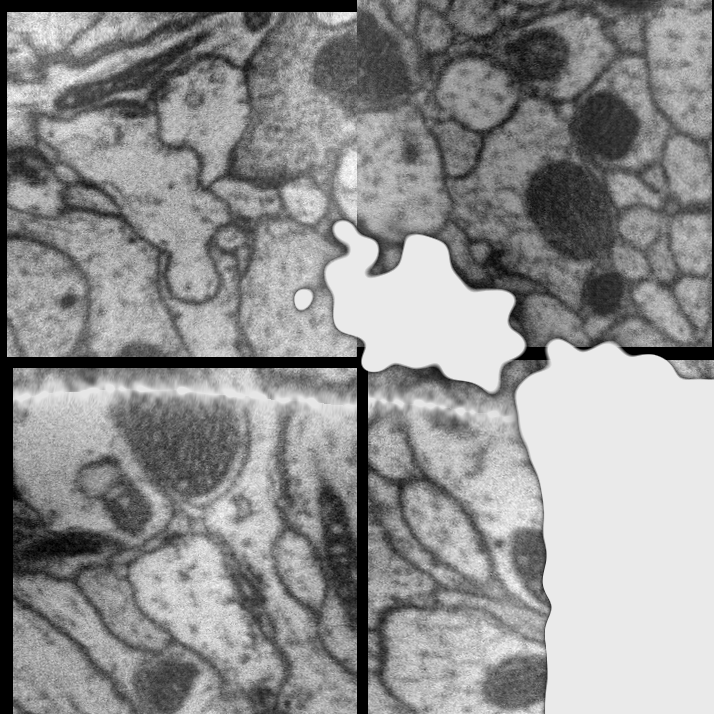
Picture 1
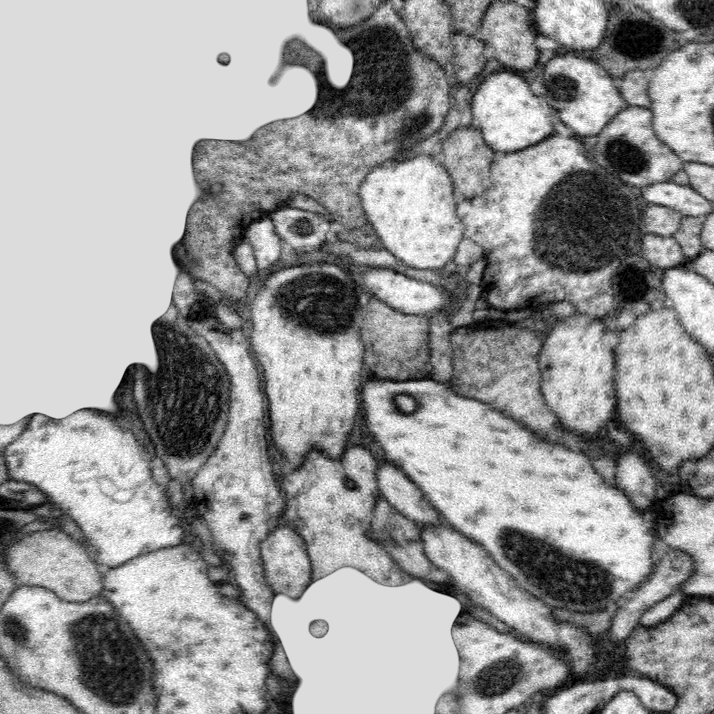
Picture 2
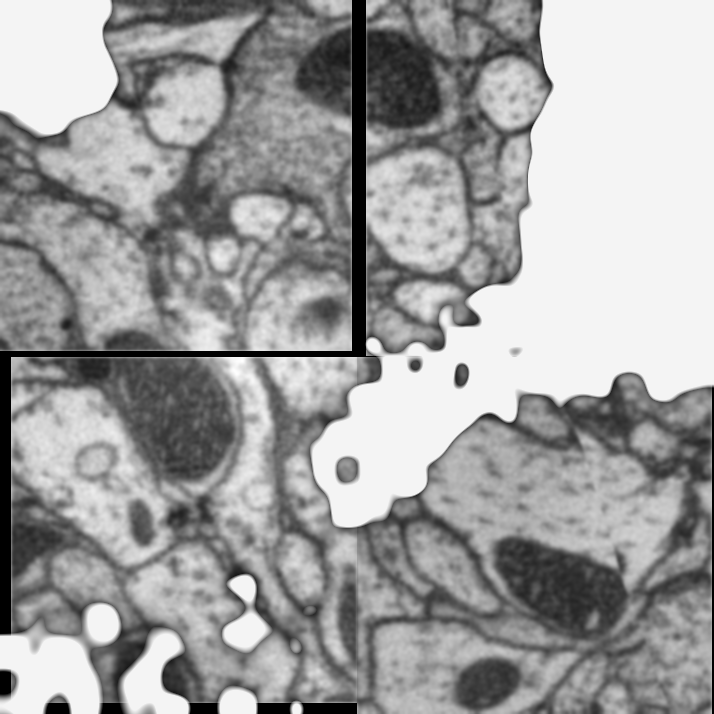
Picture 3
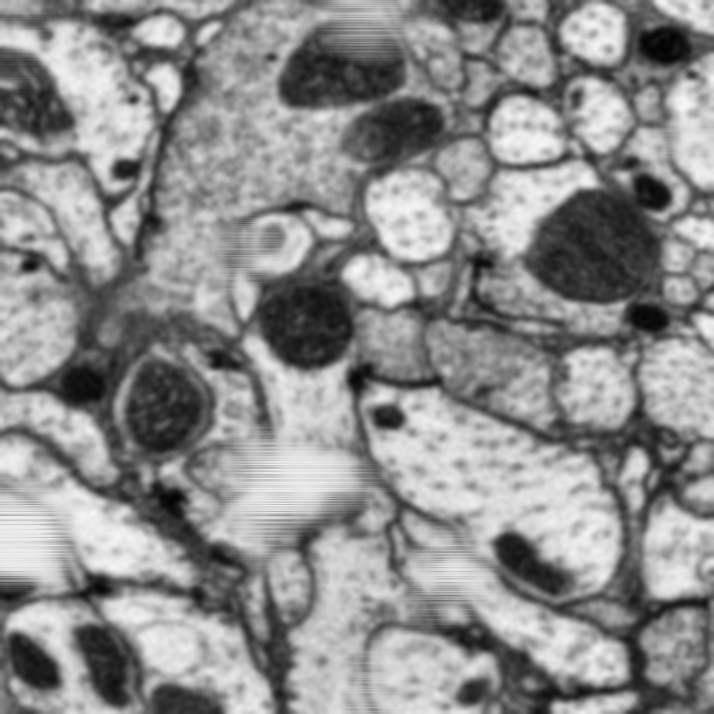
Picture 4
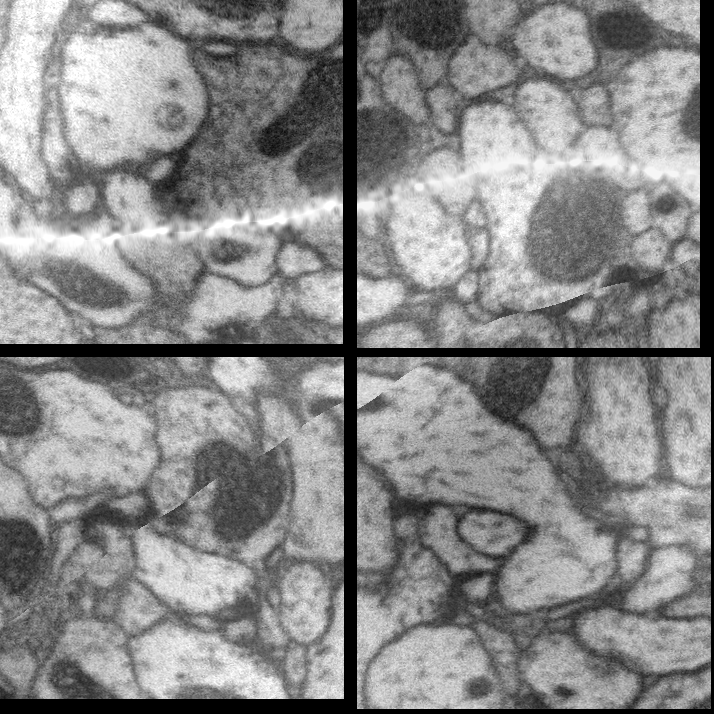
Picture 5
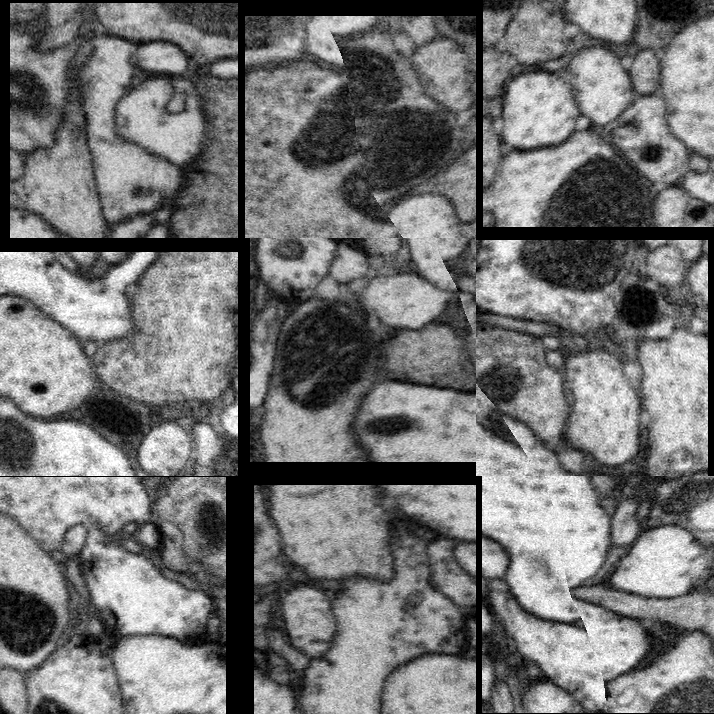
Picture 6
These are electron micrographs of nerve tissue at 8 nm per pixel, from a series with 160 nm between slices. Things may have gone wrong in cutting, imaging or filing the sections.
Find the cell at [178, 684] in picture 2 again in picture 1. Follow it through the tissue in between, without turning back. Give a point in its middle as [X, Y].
[185, 587]

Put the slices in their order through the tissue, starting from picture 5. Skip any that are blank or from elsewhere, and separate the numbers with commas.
5, 6, 4, 2, 3, 1

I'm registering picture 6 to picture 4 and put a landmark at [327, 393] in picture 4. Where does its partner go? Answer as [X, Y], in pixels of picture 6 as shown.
[338, 417]

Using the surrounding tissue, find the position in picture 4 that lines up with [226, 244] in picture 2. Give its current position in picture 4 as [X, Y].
[212, 252]

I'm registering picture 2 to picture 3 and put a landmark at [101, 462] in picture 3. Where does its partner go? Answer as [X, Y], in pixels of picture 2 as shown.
[106, 462]

